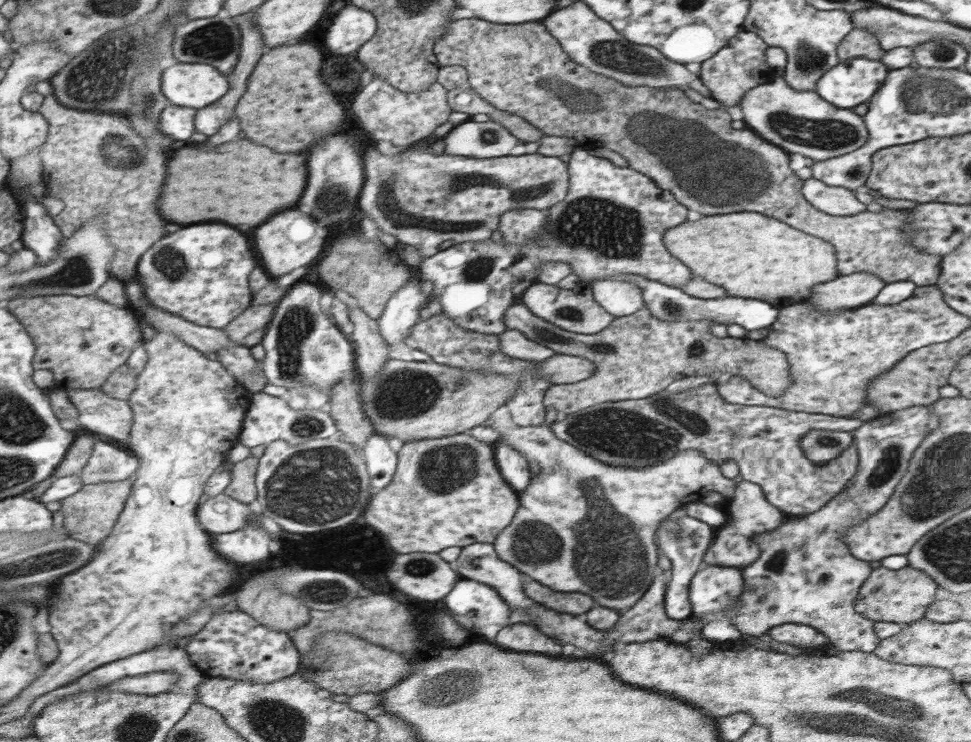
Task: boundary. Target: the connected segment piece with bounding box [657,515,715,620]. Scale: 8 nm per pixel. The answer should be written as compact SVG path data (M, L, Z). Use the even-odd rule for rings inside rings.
M687 515L677 520L673 520L667 516L661 522L661 525L658 526L657 546L660 546L661 552L671 563L671 569L669 570L671 575L667 582L667 594L665 594L664 601L665 610L669 610L669 614L667 614L669 618L683 620L683 618L689 616L690 608L689 602L687 602L689 578L703 565L701 560L707 550L707 546L709 546L709 540L713 538L714 533L714 528ZM667 596L669 596L669 600L667 600Z

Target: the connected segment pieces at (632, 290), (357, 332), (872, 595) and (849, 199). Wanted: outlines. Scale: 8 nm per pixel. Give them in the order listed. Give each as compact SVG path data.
M601 279L590 282L592 298L614 318L637 313L644 307L641 289L632 282L619 279Z
M350 308L350 319L356 329L348 336L356 351L357 372L364 378L375 378L380 368L386 364L388 344L381 338L377 322L374 322L363 310Z
M909 565L899 570L878 567L869 573L860 586L855 600L855 611L874 623L893 622L905 626L924 618L928 606L935 600L935 590L937 584L934 579Z
M815 178L806 179L805 190L801 190L805 200L817 210L833 216L853 216L865 211L865 205L855 200L853 191L839 186L826 186Z

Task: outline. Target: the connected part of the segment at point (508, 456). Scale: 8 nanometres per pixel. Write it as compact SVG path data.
M496 444L496 463L505 482L518 493L528 488L531 472L527 470L525 457L508 444Z

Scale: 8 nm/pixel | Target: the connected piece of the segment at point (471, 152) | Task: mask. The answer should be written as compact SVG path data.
M468 120L463 124L452 127L452 129L438 141L437 146L443 148L445 154L453 156L467 156L467 158L497 158L497 156L505 157L509 155L509 150L518 144L517 138L513 138L507 129L503 130L497 122L488 120L485 122L477 122Z

